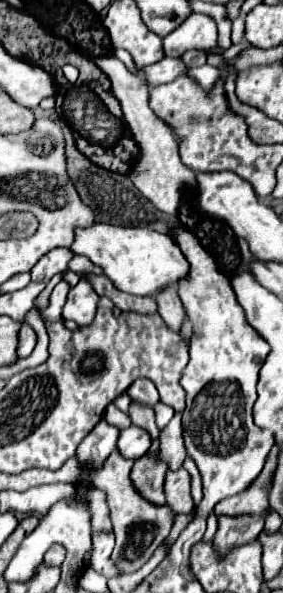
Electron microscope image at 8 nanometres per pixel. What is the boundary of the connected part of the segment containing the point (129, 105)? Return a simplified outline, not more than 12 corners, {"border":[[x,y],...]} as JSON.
{"border":[[96,58],[140,146],[132,182],[176,214],[196,186],[148,86],[118,58]]}

